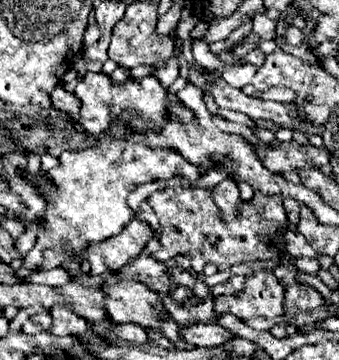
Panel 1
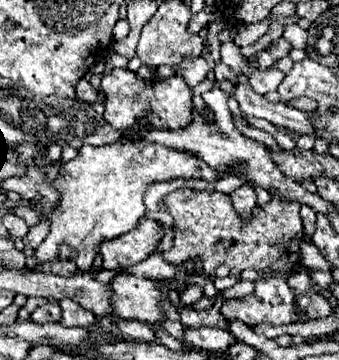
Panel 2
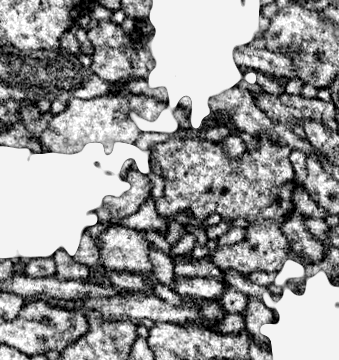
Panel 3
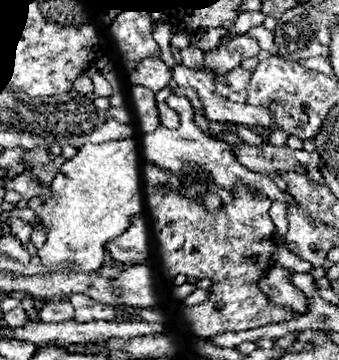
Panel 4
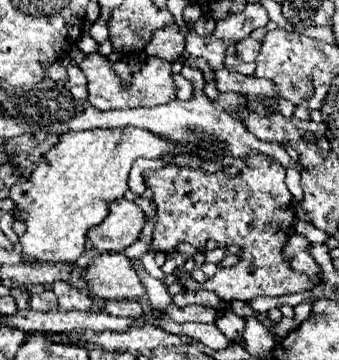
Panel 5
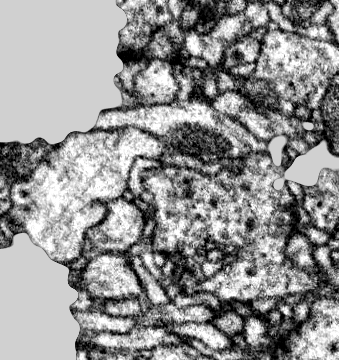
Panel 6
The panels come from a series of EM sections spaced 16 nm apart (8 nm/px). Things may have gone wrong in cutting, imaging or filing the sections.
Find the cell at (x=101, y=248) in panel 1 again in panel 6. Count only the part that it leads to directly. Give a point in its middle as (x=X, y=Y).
(x=125, y=225)

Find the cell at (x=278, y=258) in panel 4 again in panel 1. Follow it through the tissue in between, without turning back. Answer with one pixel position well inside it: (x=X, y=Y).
(x=296, y=244)

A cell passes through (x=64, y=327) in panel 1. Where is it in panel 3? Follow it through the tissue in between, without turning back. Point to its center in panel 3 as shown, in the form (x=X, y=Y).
(x=67, y=268)

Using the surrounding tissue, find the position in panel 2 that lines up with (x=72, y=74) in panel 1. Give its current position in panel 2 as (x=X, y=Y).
(x=99, y=67)

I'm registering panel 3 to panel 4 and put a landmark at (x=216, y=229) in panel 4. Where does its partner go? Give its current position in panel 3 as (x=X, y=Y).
(x=243, y=172)

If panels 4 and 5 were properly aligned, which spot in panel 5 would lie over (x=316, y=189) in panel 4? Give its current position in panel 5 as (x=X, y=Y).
(x=327, y=159)

